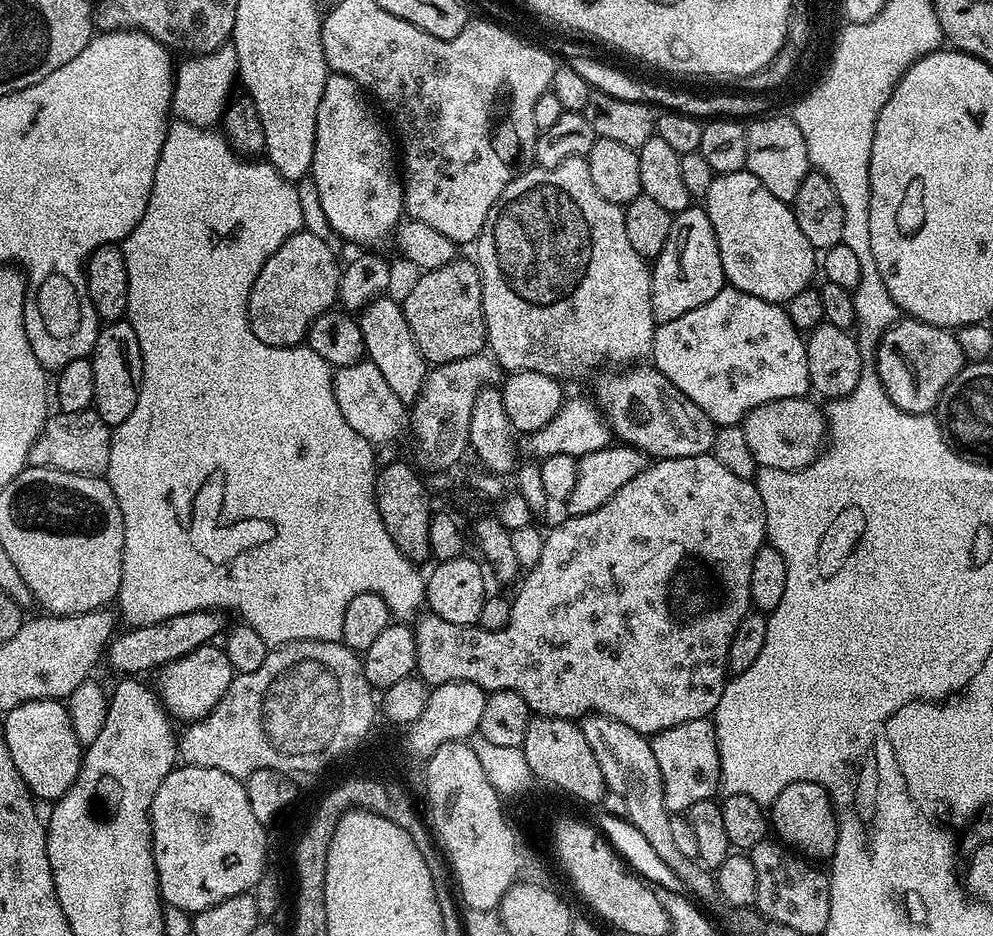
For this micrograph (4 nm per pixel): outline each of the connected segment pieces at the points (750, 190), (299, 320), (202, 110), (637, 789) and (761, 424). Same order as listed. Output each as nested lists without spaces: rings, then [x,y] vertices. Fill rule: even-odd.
[[[746,170],[717,174],[714,182],[710,182],[710,190],[702,197],[702,207],[710,218],[710,226],[714,226],[714,238],[718,238],[718,254],[722,254],[724,278],[731,287],[746,294],[754,294],[754,298],[784,306],[799,298],[802,290],[813,283],[812,275],[818,272],[817,249],[812,248],[806,234],[802,234],[795,211],[774,198],[774,194],[770,194],[770,190],[766,190],[766,186],[762,186],[754,174]]]
[[[301,230],[294,233],[270,258],[266,258],[266,266],[258,270],[258,278],[254,278],[254,286],[250,290],[250,302],[248,303],[248,317],[250,326],[262,342],[270,346],[282,346],[294,348],[305,343],[308,331],[312,323],[324,312],[333,311],[340,295],[341,261],[336,261],[337,253],[322,238]]]
[[[225,46],[185,61],[174,72],[172,112],[187,124],[197,124],[203,128],[219,125],[233,95],[232,83],[237,83],[240,71],[235,50],[231,46]]]
[[[589,714],[579,721],[582,734],[602,769],[605,789],[618,794],[626,805],[626,820],[636,827],[636,832],[652,847],[652,852],[692,892],[712,892],[714,880],[696,860],[686,858],[674,843],[670,831],[670,813],[664,802],[662,774],[654,759],[652,743],[643,732],[626,726],[609,716]]]
[[[812,398],[771,400],[750,410],[742,421],[746,443],[760,468],[797,472],[812,464],[826,444],[826,416]]]

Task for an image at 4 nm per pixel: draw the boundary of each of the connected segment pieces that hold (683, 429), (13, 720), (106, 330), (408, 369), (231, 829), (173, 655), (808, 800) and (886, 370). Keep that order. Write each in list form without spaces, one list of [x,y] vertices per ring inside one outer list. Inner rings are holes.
[[[628,366],[623,370],[612,370],[607,374],[600,374],[595,377],[596,396],[594,403],[601,412],[604,413],[604,419],[608,421],[613,437],[617,441],[634,446],[643,452],[649,458],[659,458],[669,460],[670,458],[690,458],[691,456],[702,456],[711,453],[712,443],[717,425],[674,382],[670,382],[661,373],[656,371],[655,367],[640,368],[644,366]]]
[[[31,700],[7,712],[3,720],[2,731],[6,734],[6,746],[10,746],[10,758],[14,758],[14,766],[18,766],[18,774],[22,774],[33,797],[40,802],[62,799],[66,790],[74,786],[82,763],[82,745],[74,734],[67,707],[60,700]]]
[[[127,319],[105,323],[92,347],[90,359],[94,370],[94,410],[102,422],[110,426],[126,422],[138,402],[144,373],[144,359],[138,346],[138,334],[134,334],[134,326]]]
[[[391,295],[380,296],[374,302],[370,302],[359,313],[358,323],[364,338],[364,351],[367,359],[371,360],[382,378],[398,394],[398,398],[406,406],[416,403],[418,394],[426,382],[430,371],[430,365],[425,360],[422,350],[418,350],[418,342],[414,342],[414,334],[410,330],[410,322],[406,322],[406,314],[399,299],[391,300]]]
[[[193,764],[177,766],[162,778],[162,786],[158,786],[158,794],[152,799],[150,819],[152,857],[160,883],[160,898],[167,907],[195,914],[210,906],[218,906],[218,902],[234,898],[234,894],[252,892],[269,867],[266,826],[254,818],[244,780],[239,776]]]
[[[207,608],[190,614],[174,614],[162,622],[129,627],[129,632],[120,632],[108,644],[106,663],[116,672],[124,672],[120,674],[144,674],[140,672],[148,672],[151,668],[158,670],[165,664],[190,654],[203,644],[215,641],[215,636],[219,637],[225,631],[226,623],[224,624],[223,618],[225,619],[219,611]]]
[[[798,780],[794,784],[783,785],[775,793],[770,805],[770,828],[773,833],[777,832],[775,835],[779,843],[791,848],[793,852],[813,862],[831,861],[836,849],[836,811],[832,809],[832,799],[829,798],[828,791],[821,784]]]
[[[901,318],[887,328],[874,349],[874,367],[890,402],[910,414],[931,413],[939,405],[946,386],[964,369],[962,346],[949,329],[921,320]]]

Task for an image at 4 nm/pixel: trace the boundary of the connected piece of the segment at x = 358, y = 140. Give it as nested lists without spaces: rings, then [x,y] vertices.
[[[337,72],[328,75],[322,102],[318,102],[314,162],[310,173],[329,226],[341,241],[368,244],[364,246],[376,246],[372,244],[387,236],[389,239],[405,215],[398,152],[393,137],[392,140],[388,137],[375,111],[377,109],[354,78]]]

